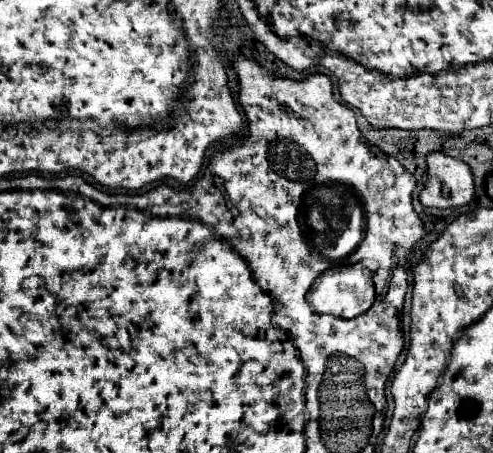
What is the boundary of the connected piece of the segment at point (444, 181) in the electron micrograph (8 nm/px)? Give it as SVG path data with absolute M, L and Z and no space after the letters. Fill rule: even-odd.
M432 153L428 157L428 181L420 193L424 207L462 207L474 197L474 177L466 163L452 159L444 153Z

